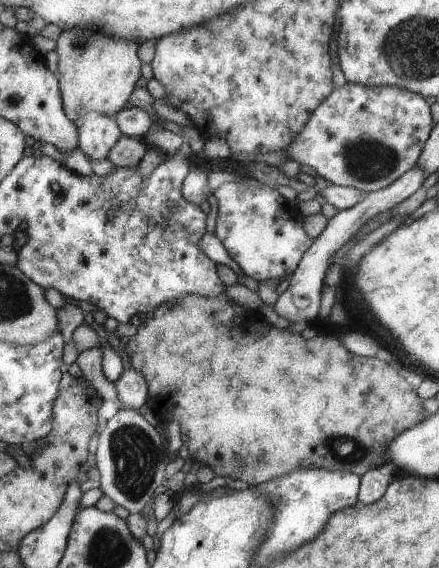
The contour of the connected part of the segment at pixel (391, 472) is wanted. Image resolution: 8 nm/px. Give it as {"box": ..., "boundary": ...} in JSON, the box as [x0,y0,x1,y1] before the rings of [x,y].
{"box":[359,462,396,504],"boundary":[[[392,462],[369,469],[367,473],[360,476],[359,500],[363,504],[371,504],[379,500],[396,476],[396,466]]]}

